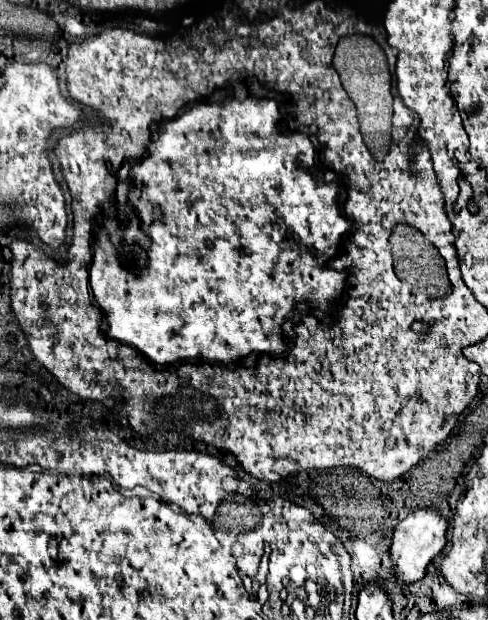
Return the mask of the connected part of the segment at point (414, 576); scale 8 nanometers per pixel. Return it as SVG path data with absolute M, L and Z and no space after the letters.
M418 508L408 518L404 518L394 530L390 546L392 576L400 586L408 586L422 580L426 574L426 566L436 554L442 552L444 546L446 546L446 520L434 508Z

